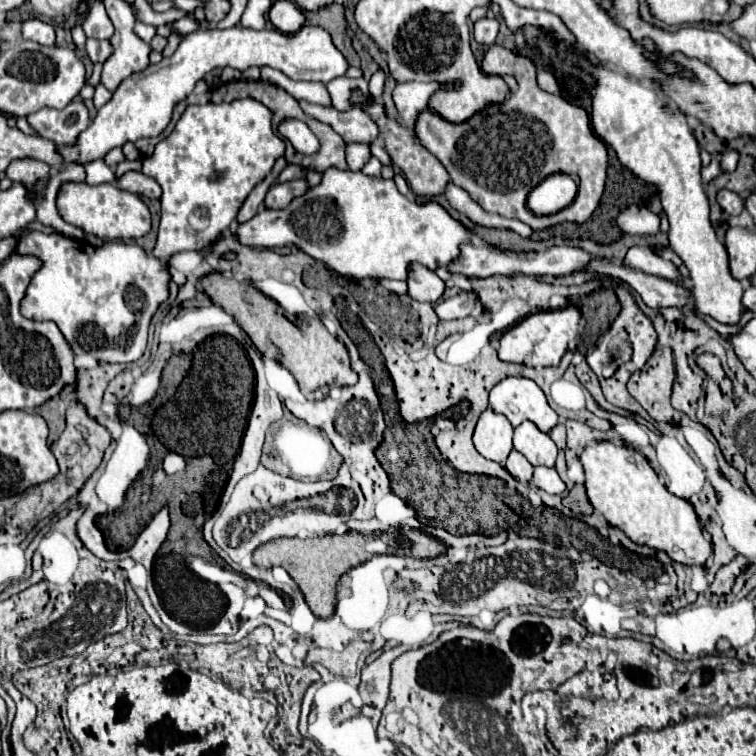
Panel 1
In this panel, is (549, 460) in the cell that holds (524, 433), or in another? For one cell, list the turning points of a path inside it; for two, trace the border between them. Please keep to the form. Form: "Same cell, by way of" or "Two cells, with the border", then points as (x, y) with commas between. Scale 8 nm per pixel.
Same cell, by way of (534, 448)

